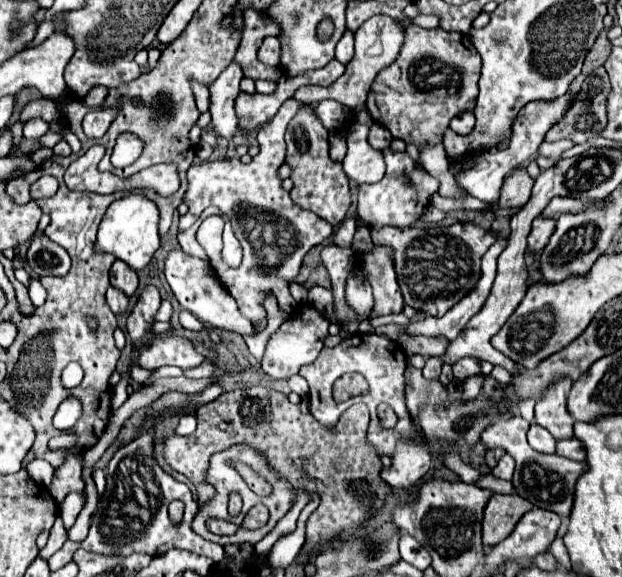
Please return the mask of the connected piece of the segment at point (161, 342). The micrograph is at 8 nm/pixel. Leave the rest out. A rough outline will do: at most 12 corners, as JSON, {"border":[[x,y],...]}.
{"border":[[167,333],[153,339],[137,365],[189,369],[203,361],[187,337]]}

